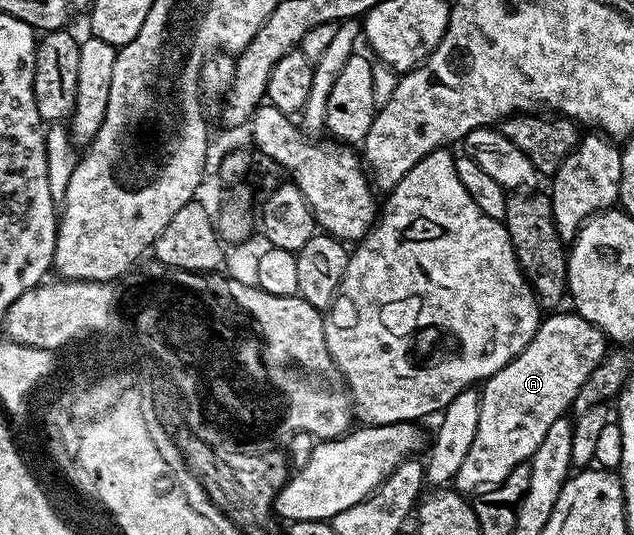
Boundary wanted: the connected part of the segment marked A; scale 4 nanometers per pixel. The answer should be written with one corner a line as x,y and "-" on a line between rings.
569,313
554,314
551,318
543,317
530,343
509,364
500,368
500,372
486,379
481,387
476,436
452,481
453,489
459,494
470,496
483,488
499,486
517,466
529,463
536,448
540,448
544,441
548,428
552,428
556,420
564,417
576,400
580,388
594,378
594,369
608,353
608,338
602,333
601,328
582,318
581,313

